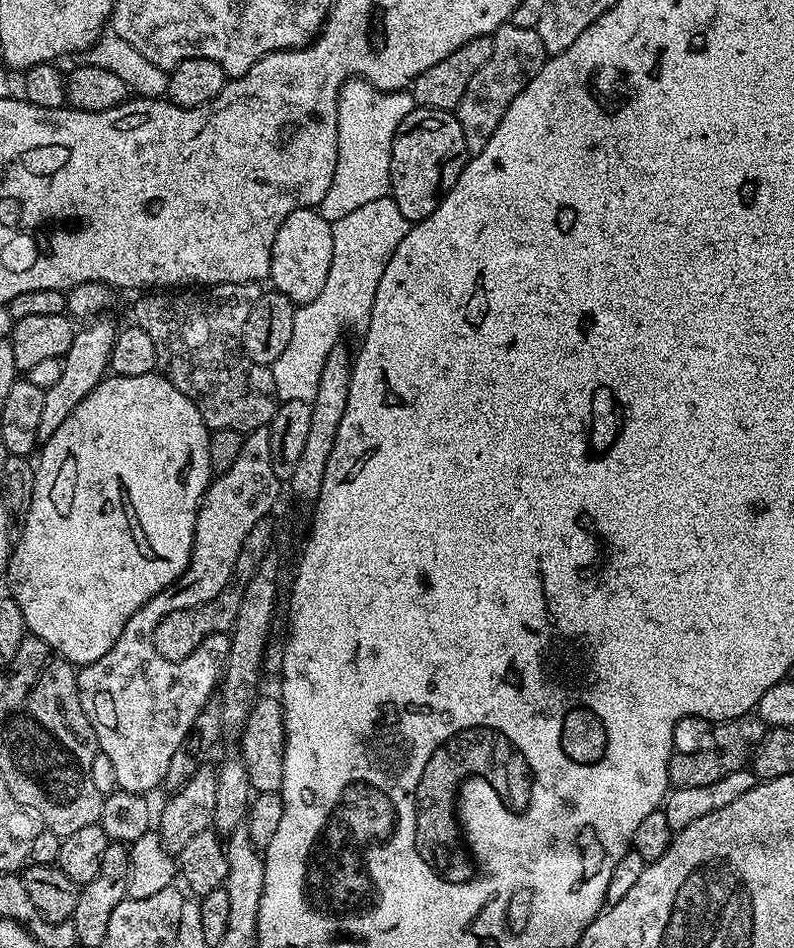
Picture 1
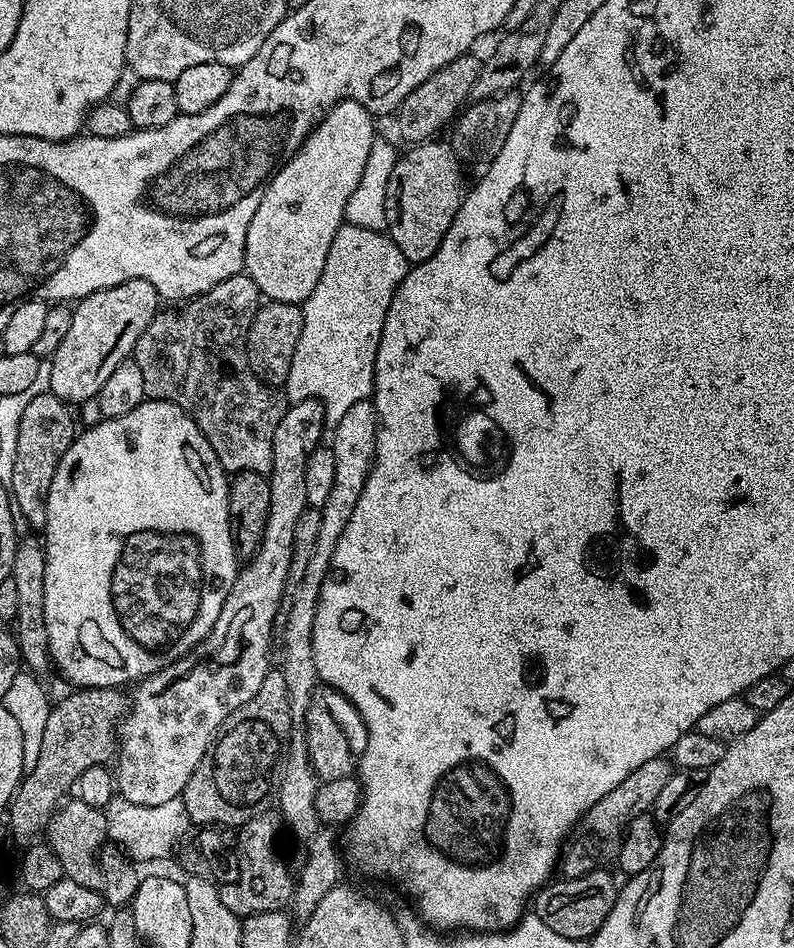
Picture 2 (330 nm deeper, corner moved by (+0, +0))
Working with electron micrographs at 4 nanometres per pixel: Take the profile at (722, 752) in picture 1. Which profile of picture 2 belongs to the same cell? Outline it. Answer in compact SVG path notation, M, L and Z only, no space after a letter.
M659 756L642 762L634 774L622 778L606 798L598 798L590 810L573 826L566 837L566 847L558 861L558 868L567 878L578 878L587 872L601 871L608 863L615 861L620 854L620 843L624 841L624 832L634 818L651 813L656 807L656 799L662 786L670 782L674 765L671 759Z

